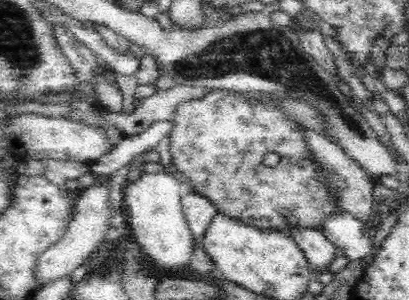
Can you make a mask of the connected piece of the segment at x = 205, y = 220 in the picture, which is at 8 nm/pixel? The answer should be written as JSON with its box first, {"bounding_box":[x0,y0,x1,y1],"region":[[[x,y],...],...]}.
{"bounding_box":[182,188,217,241],"region":[[[186,188],[186,194],[182,196],[182,206],[191,233],[202,241],[211,223],[211,217],[217,213],[217,208],[210,199],[190,188]]]}

